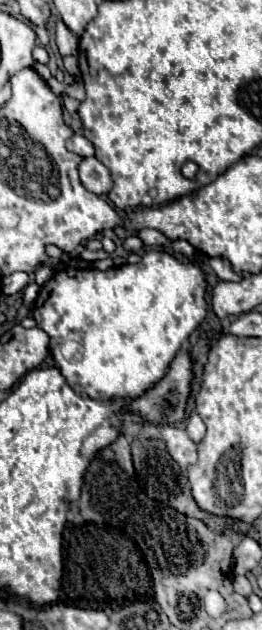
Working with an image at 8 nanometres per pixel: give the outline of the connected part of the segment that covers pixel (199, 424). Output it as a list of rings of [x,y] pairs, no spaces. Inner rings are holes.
[[[196,412],[190,414],[190,418],[188,418],[188,426],[186,426],[186,432],[188,432],[188,436],[190,436],[194,442],[200,442],[200,440],[202,440],[202,436],[204,436],[204,432],[206,432],[206,426],[204,426],[202,418],[200,418]]]

